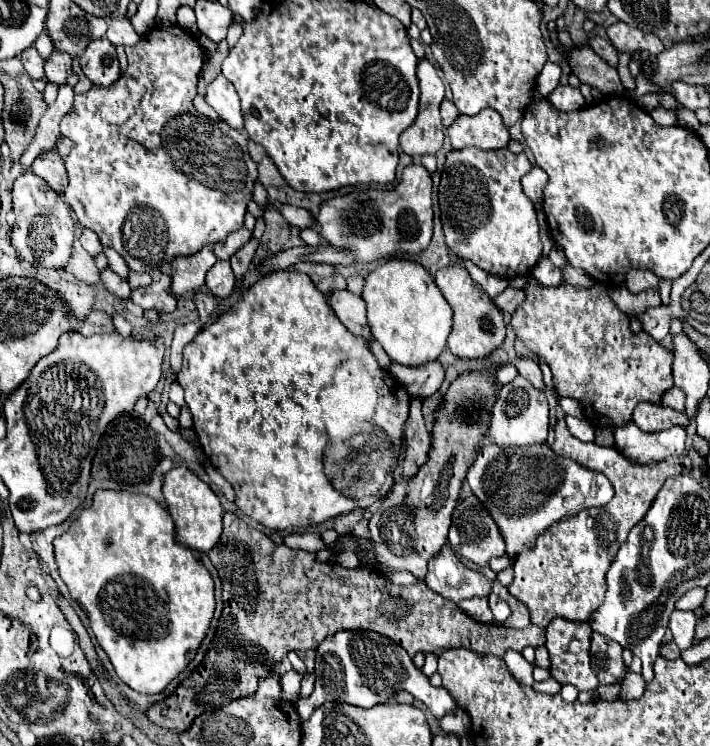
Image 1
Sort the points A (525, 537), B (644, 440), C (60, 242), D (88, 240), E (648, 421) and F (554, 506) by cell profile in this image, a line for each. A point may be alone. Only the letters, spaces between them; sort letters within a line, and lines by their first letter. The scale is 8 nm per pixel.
A F
B
C
D
E

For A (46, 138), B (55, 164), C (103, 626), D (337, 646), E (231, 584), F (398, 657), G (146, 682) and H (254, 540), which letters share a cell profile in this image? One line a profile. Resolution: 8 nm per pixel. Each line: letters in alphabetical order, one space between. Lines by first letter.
A
B
C G
D F
E H

